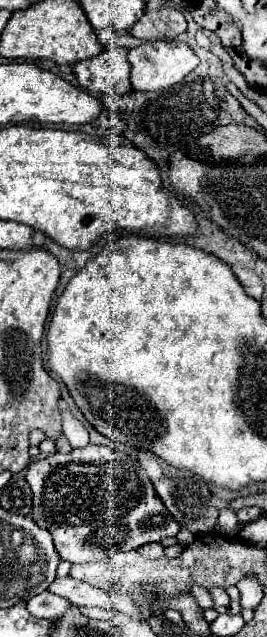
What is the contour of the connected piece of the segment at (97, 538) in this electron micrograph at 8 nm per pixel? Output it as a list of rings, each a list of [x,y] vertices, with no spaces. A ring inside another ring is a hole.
[[[89,444],[85,448],[75,448],[71,454],[57,452],[29,464],[25,470],[25,480],[33,492],[31,518],[37,526],[51,532],[59,556],[67,562],[93,562],[95,556],[107,550],[137,550],[149,542],[159,542],[165,536],[175,536],[181,528],[175,518],[171,518],[157,492],[153,492],[153,484],[145,470],[131,454],[123,450]]]

